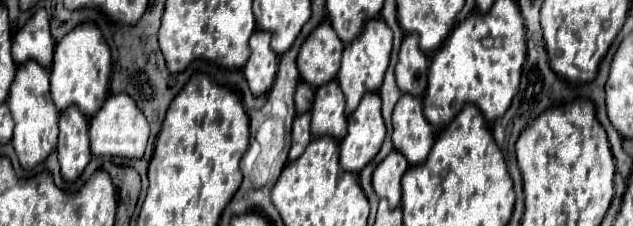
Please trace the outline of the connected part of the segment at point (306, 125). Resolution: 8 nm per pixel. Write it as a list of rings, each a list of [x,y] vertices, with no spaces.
[[[302,113],[294,119],[294,125],[292,125],[292,149],[290,149],[290,161],[298,159],[304,149],[308,147],[312,139],[312,133],[310,133],[310,113]]]

